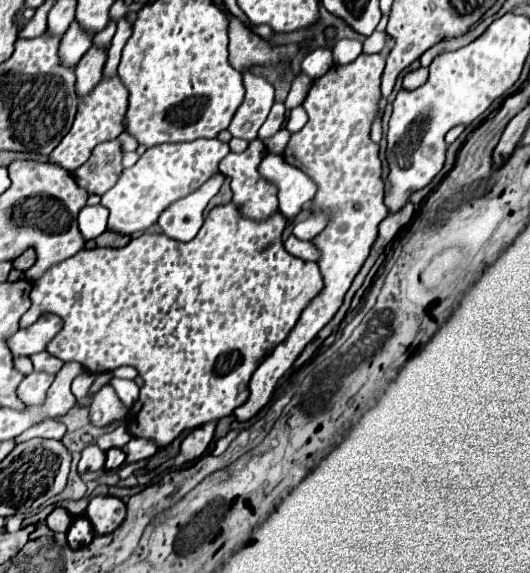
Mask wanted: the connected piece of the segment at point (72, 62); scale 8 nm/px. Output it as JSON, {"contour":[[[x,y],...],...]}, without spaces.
{"contour":[[[72,22],[62,36],[62,44],[60,44],[62,62],[66,62],[66,66],[76,66],[78,60],[92,46],[92,38],[94,38],[92,34],[82,34],[82,30],[78,30],[78,22]]]}

